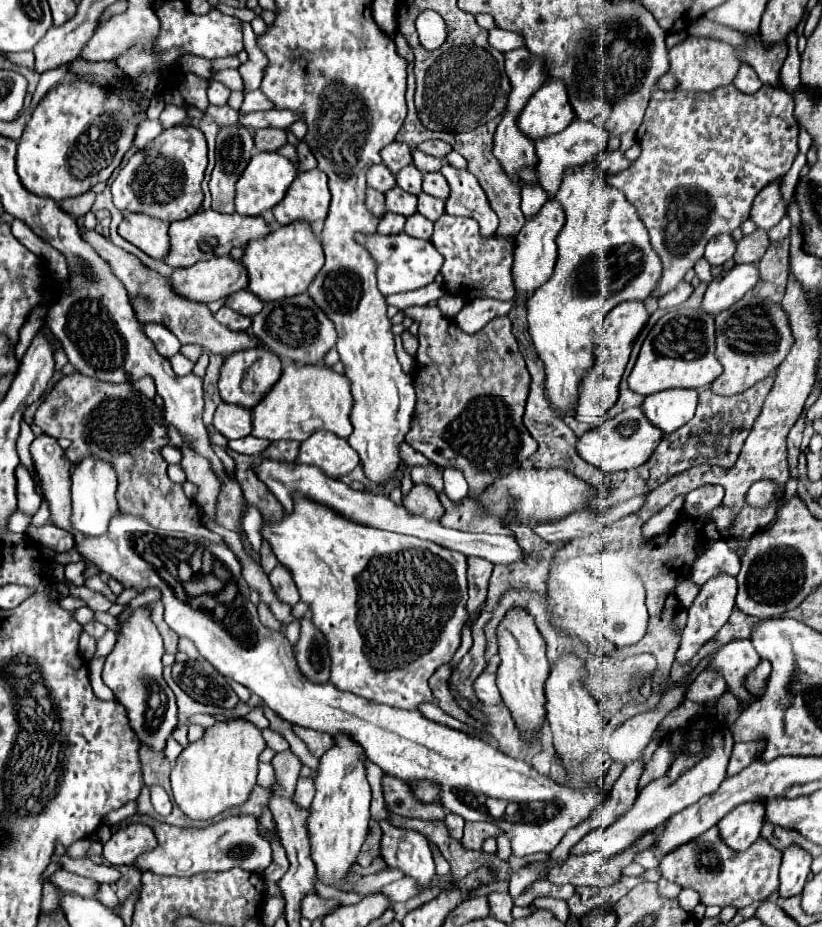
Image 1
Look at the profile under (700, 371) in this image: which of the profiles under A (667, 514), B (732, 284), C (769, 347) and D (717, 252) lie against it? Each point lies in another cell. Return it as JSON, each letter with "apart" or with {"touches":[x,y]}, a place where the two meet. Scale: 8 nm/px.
{"A":"apart","B":{"touches":[706,311]},"C":{"touches":[715,354]},"D":"apart"}

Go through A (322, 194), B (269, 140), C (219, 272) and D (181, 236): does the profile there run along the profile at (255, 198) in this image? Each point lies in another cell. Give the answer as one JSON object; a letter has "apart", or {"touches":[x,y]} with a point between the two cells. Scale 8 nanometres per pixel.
{"A":{"touches":[286,191]},"B":{"touches":[266,151]},"C":"apart","D":{"touches":[248,215]}}

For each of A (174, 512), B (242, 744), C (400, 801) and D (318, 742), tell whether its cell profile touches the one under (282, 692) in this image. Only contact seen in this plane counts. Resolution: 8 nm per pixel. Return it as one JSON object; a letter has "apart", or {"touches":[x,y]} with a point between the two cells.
{"A":{"touches":[134,515]},"B":"apart","C":{"touches":[396,777]},"D":{"touches":[314,729]}}

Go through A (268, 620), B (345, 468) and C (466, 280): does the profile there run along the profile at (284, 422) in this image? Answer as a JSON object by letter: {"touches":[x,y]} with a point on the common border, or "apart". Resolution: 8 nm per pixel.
{"A":"apart","B":{"touches":[326,430]},"C":"apart"}

